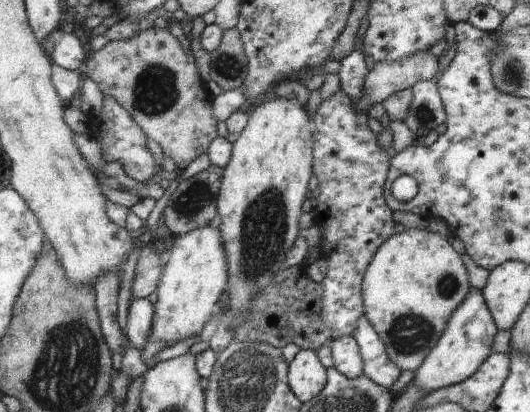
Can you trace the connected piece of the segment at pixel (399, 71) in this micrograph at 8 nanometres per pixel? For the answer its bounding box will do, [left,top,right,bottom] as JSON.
[353,51,438,114]

